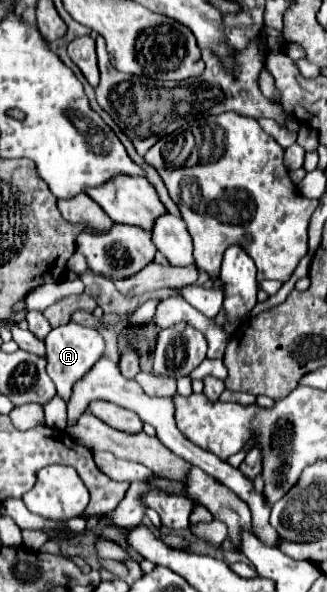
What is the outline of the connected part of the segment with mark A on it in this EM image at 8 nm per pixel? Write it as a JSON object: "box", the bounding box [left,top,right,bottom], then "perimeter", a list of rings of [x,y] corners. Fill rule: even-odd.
{"box":[46,321,104,401],"perimeter":[[[74,321],[60,325],[56,329],[52,329],[46,339],[46,371],[50,375],[50,379],[54,381],[58,395],[64,401],[70,401],[72,395],[72,387],[100,361],[100,357],[104,355],[104,339],[96,329],[78,325]]]}

